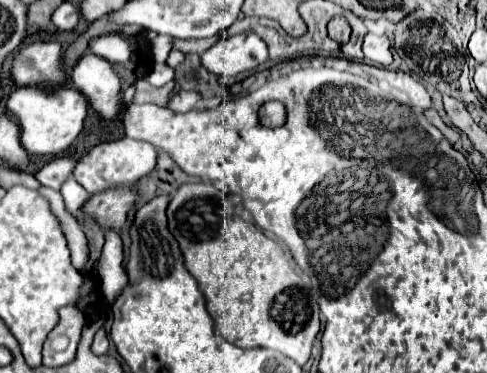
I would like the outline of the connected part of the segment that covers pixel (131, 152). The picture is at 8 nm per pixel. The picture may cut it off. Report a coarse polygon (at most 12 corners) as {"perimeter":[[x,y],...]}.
{"perimeter":[[130,137],[92,147],[72,177],[88,191],[132,185],[156,147]]}

